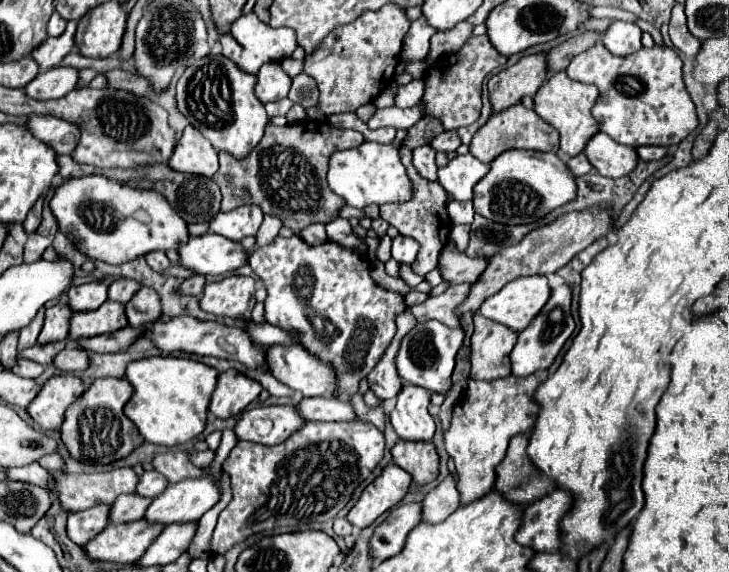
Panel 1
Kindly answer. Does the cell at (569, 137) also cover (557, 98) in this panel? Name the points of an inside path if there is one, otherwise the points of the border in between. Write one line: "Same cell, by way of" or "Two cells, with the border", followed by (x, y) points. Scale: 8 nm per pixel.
Same cell, by way of (568, 122)

